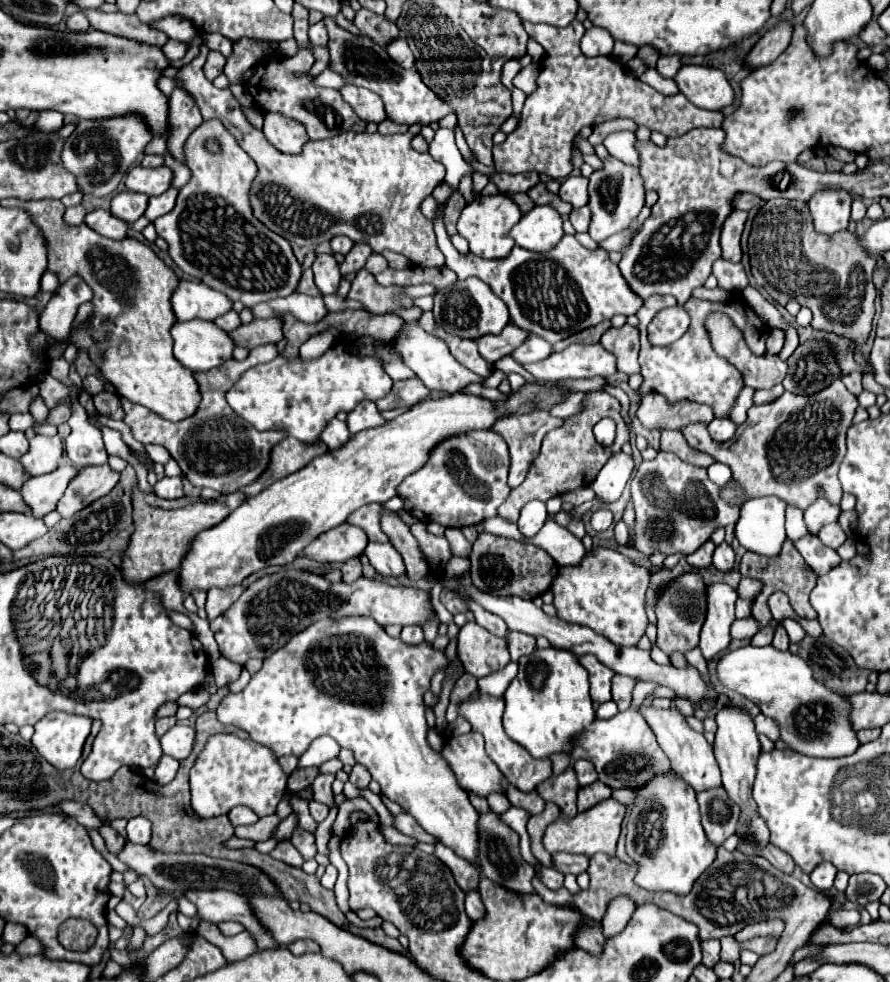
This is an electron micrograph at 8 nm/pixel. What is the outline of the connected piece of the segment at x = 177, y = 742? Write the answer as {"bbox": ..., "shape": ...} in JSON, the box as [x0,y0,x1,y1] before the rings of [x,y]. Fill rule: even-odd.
{"bbox":[159,724,195,760],"shape":[[[175,724],[175,726],[169,728],[159,740],[161,740],[163,754],[173,756],[173,758],[177,758],[177,760],[183,760],[183,758],[187,758],[189,752],[191,752],[193,738],[195,738],[195,728]]]}

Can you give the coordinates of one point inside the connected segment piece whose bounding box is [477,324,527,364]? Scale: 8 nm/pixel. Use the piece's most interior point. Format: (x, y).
(492, 348)

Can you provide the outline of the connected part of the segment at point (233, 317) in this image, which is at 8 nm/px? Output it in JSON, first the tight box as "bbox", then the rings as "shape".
{"bbox":[213,310,241,332],"shape":[[[229,310],[225,316],[219,316],[217,320],[213,320],[219,328],[223,328],[225,332],[231,332],[231,330],[235,330],[239,324],[241,324],[241,320],[239,320],[239,314],[235,312],[235,310]]]}

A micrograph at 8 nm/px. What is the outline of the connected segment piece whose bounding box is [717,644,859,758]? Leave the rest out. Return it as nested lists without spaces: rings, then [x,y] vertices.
[[[751,644],[741,646],[723,656],[723,660],[717,664],[717,676],[719,676],[721,684],[743,694],[745,698],[755,702],[765,716],[777,720],[781,740],[791,750],[795,750],[799,754],[815,756],[815,758],[839,758],[839,756],[849,756],[859,748],[857,734],[853,732],[853,726],[849,724],[849,696],[843,692],[835,692],[835,690],[827,688],[825,684],[817,682],[813,678],[813,670],[799,654],[793,654],[789,650],[781,652],[773,646],[763,646],[763,648],[757,648]]]

